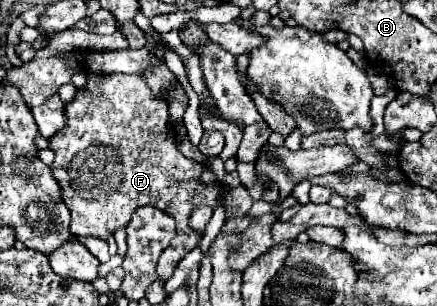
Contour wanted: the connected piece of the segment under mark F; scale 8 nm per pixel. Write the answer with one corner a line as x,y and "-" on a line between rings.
89,73
85,89
81,91
77,89
77,95
73,97
73,101
65,103
65,119
67,119
67,125
49,139
49,149
55,153
55,161
49,167
61,187
63,203
67,205
71,213
69,231
73,235
109,239
119,227
127,227
137,207
153,205
165,211
167,215
175,219
177,228
177,234
171,241
171,249
167,249
167,255
161,257
161,265
159,265
159,279
167,281
173,275
177,263
189,251
199,247
201,233
187,225
191,209
201,207
201,205
209,205
217,209
219,205
223,205
225,189
222,183
207,165
187,159
177,149
175,131
169,123
167,105
151,97
151,91
147,89
147,85
139,81
139,75
115,77
115,75
103,75
103,73

